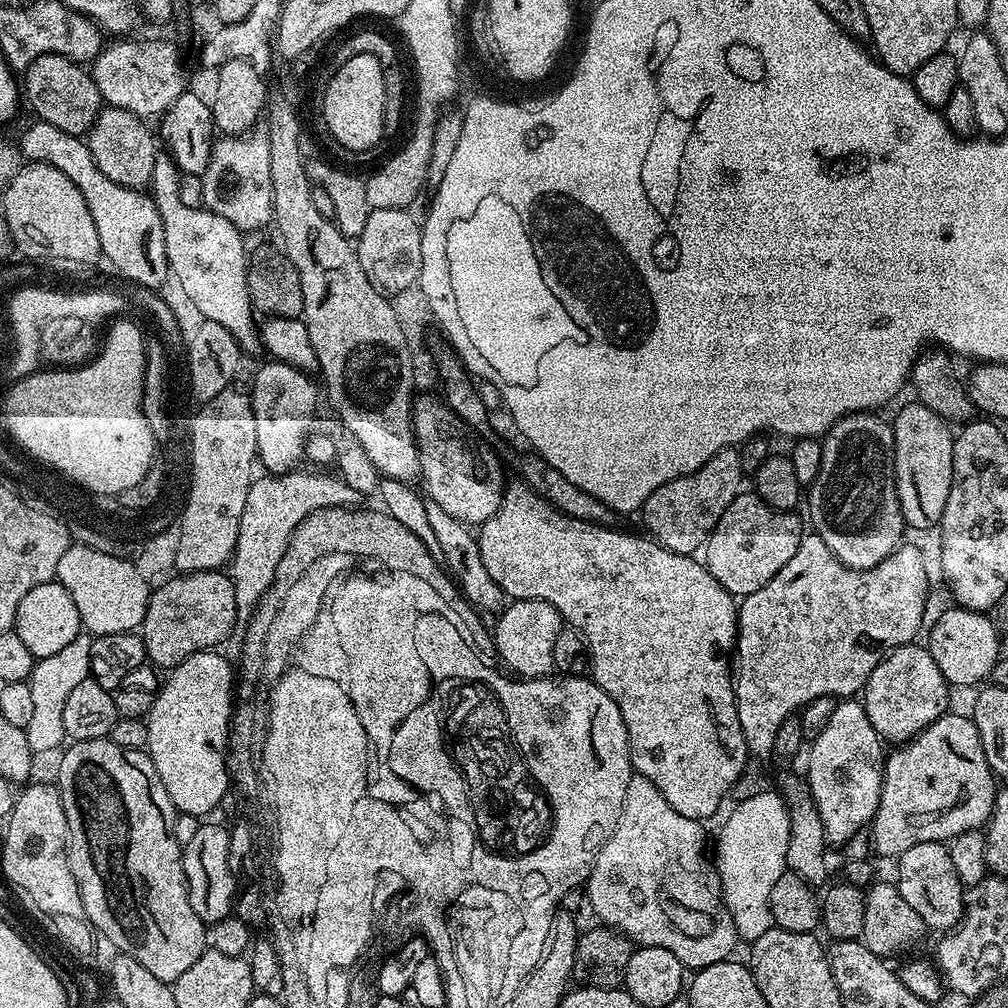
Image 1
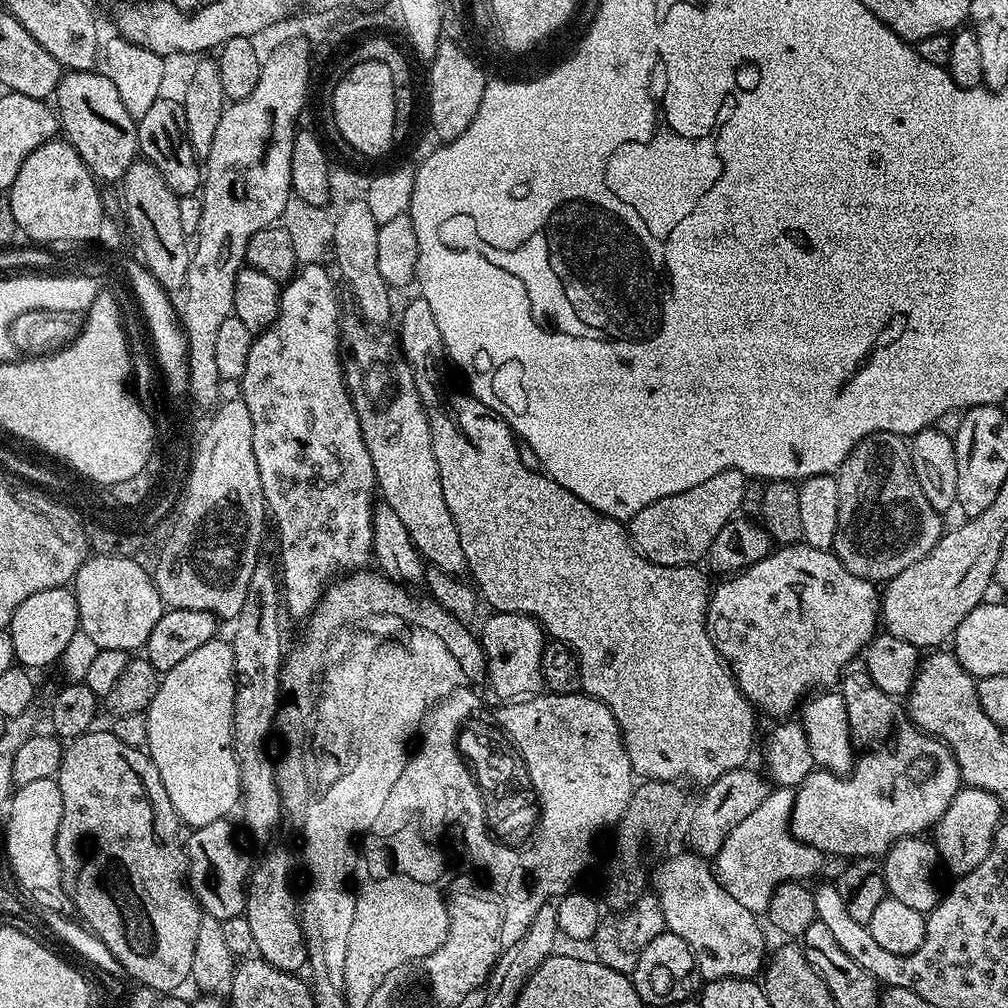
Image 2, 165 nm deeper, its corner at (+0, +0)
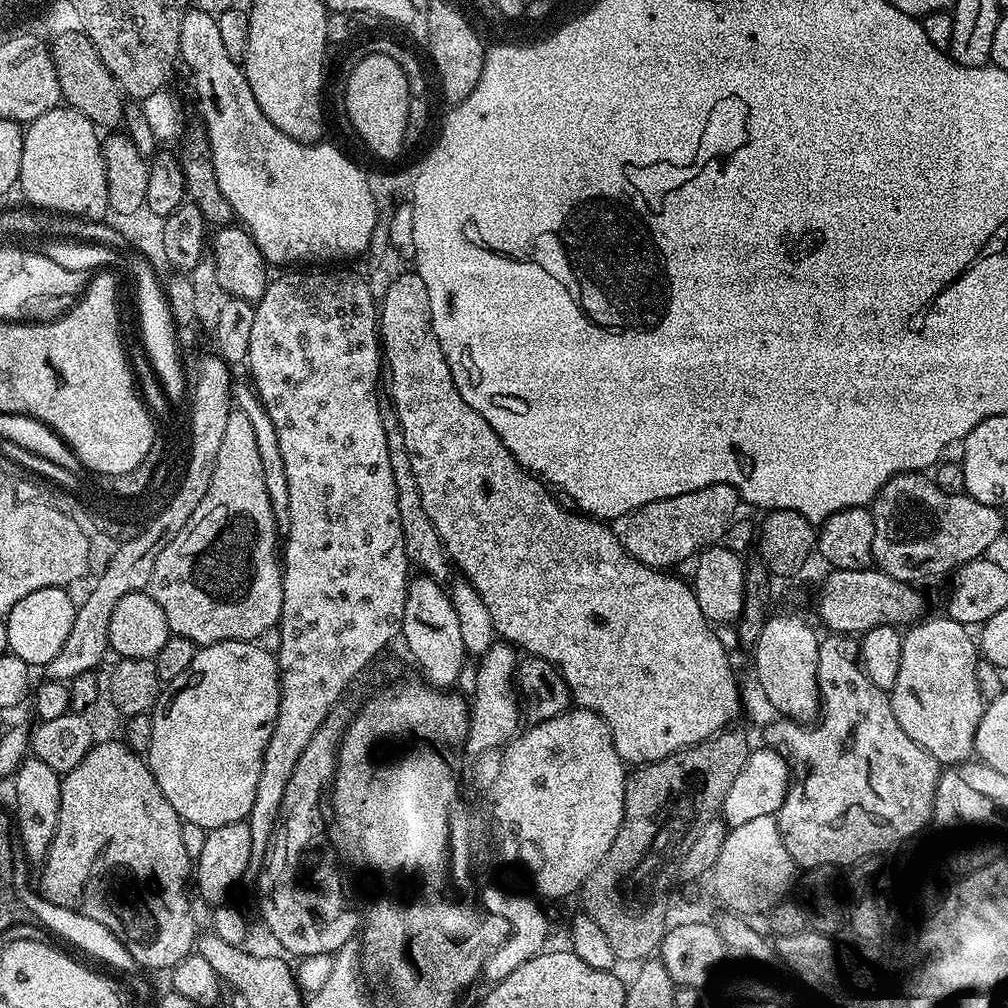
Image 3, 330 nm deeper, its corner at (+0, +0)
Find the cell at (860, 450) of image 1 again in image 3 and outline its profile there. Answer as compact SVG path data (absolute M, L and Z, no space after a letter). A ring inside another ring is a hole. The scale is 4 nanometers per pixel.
M899 472L880 487L870 505L874 517L872 564L894 578L909 582L924 580L927 576L940 576L943 572L948 574L966 562L981 559L1004 528L1001 509L986 506L967 494L946 494L946 490L937 486L935 479L928 477L927 480L924 476L927 475L920 472Z

